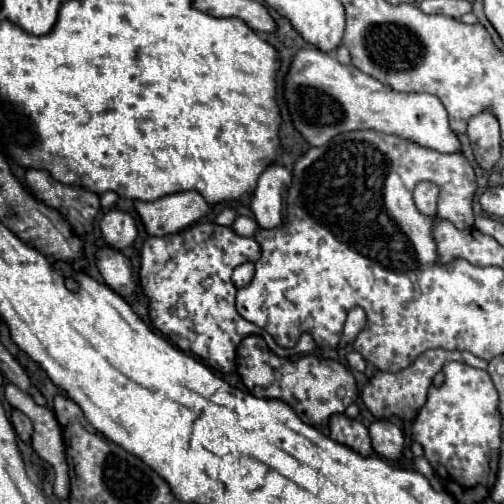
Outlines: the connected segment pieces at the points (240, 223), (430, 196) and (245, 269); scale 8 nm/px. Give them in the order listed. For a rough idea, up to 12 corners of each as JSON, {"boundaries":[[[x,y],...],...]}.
{"boundaries":[[[238,217],[232,229],[238,235],[252,237],[260,231],[254,219]],[[430,182],[416,185],[413,197],[421,213],[436,215],[438,187]],[[252,263],[234,269],[232,281],[240,287],[240,279],[252,279]]]}

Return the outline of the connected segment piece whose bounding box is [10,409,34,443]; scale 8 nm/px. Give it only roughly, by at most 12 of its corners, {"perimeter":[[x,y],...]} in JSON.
{"perimeter":[[12,411],[12,425],[24,443],[30,443],[34,427],[22,411]]}

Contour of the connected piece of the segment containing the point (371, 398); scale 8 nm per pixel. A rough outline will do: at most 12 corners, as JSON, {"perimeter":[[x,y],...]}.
{"perimeter":[[430,349],[398,373],[376,371],[362,401],[376,419],[412,421],[450,361],[486,369],[468,351]]}

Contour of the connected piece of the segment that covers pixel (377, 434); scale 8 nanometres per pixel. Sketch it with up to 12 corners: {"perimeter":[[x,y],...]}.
{"perimeter":[[388,421],[370,425],[376,455],[396,461],[404,433]]}

